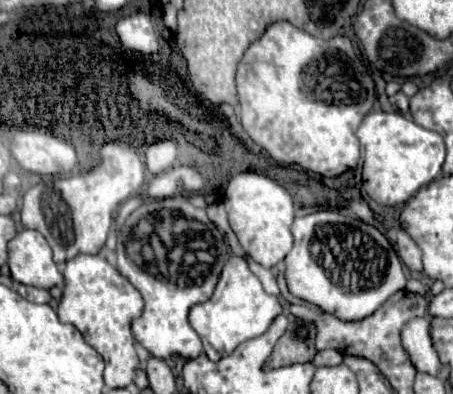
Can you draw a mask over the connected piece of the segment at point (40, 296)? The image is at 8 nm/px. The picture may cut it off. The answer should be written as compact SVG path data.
M18 285L18 293L28 299L28 301L36 301L36 303L48 303L50 301L50 293L46 289L38 289L38 287L28 287L28 285Z

